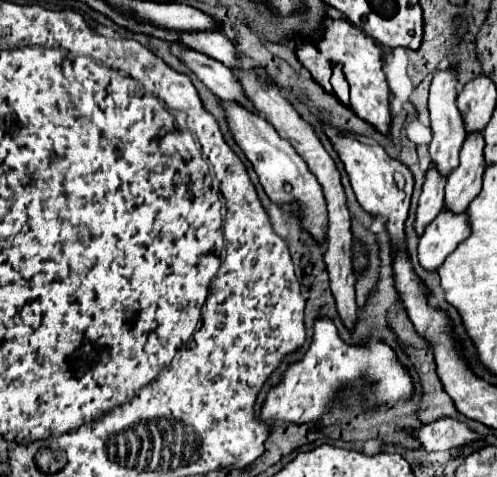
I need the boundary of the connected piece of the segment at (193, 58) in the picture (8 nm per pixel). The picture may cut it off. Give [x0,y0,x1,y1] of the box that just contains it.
[175,44,259,114]

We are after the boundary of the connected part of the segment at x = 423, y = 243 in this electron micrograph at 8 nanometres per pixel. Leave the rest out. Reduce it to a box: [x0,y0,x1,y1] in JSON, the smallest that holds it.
[419,210,471,270]

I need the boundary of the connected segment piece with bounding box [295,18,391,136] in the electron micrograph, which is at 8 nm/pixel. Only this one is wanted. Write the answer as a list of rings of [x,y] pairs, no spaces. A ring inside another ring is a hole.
[[[325,18],[325,36],[319,42],[303,42],[297,38],[297,58],[299,62],[313,74],[313,80],[325,88],[325,92],[333,94],[333,88],[329,84],[331,78],[331,62],[339,62],[343,64],[343,72],[345,78],[351,86],[351,108],[353,112],[365,120],[367,124],[371,124],[377,132],[389,136],[391,130],[391,108],[389,108],[389,86],[385,80],[385,72],[383,72],[383,56],[385,52],[381,50],[381,46],[367,36],[365,32],[361,32],[359,28],[355,28],[353,24],[349,24],[347,20],[331,20]]]

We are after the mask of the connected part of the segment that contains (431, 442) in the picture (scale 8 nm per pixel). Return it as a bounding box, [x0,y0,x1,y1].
[413,416,481,452]

